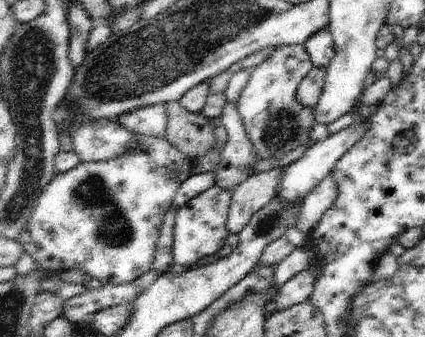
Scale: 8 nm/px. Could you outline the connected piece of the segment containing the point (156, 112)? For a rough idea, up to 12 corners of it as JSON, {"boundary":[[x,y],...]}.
{"boundary":[[167,104],[123,115],[120,123],[137,134],[166,137]]}

